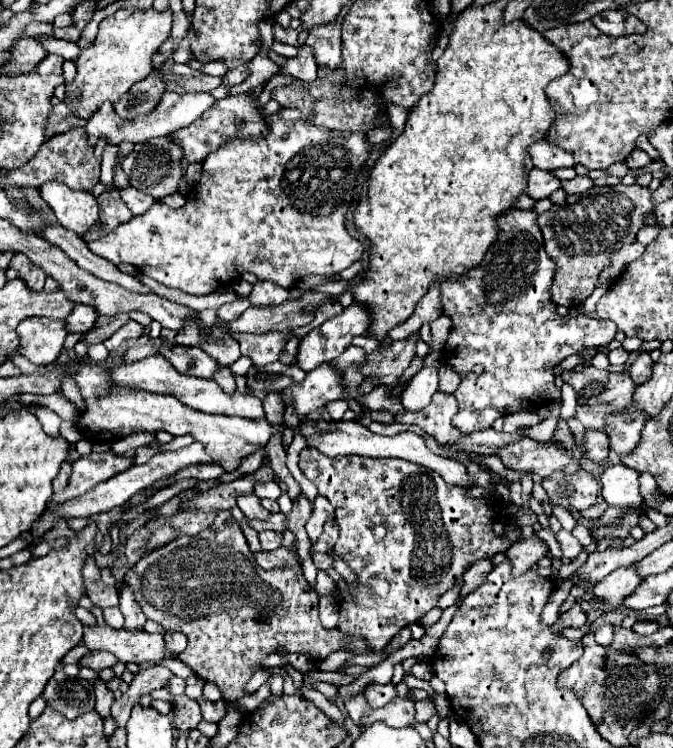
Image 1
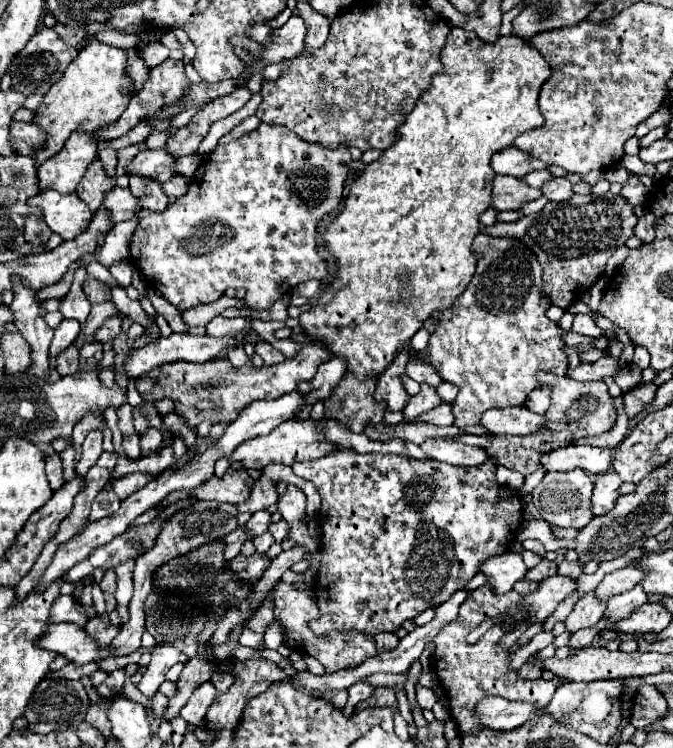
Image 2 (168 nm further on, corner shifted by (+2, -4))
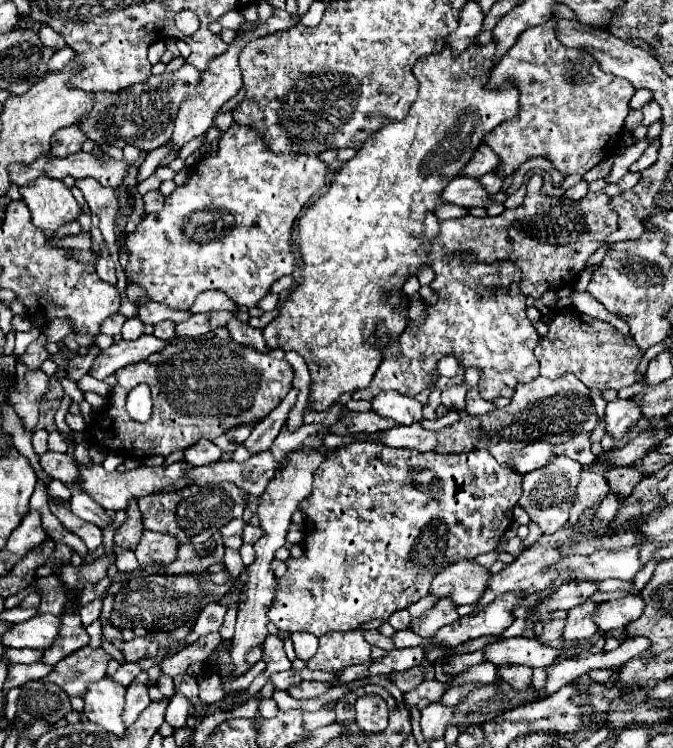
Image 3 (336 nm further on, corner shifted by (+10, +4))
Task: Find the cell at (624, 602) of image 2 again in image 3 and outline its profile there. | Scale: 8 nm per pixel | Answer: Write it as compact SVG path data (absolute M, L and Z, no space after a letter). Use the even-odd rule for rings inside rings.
M586 600L584 604L568 610L568 624L566 624L562 636L566 640L580 642L580 640L588 640L594 634L598 634L600 628L594 622L594 614L596 614L598 606L600 606L600 602Z

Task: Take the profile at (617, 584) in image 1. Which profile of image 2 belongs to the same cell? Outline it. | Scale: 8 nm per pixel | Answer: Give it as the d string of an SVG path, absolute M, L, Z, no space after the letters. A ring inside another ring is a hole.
M592 592L590 594L586 594L576 606L574 606L574 610L572 610L572 614L566 618L566 632L570 632L570 634L574 634L574 632L578 632L578 630L582 630L582 628L590 628L590 626L594 626L600 618L602 618L602 614L604 614L604 602L598 602L594 596L592 596Z

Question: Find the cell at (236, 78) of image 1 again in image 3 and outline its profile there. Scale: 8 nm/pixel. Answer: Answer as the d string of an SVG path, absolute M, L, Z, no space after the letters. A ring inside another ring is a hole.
M184 64L176 72L150 76L146 82L126 88L124 92L116 92L116 94L100 92L96 94L96 108L92 116L84 116L84 120L80 120L78 124L84 128L90 140L102 142L102 146L106 144L106 146L124 148L126 144L132 144L148 152L172 138L176 112L184 102L184 98L196 94L198 84L200 84L200 72L194 66Z

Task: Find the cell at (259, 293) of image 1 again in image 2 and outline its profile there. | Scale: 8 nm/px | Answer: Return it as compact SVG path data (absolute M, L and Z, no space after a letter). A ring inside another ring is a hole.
M218 298L216 302L212 304L206 304L206 306L196 306L196 308L190 308L186 312L182 312L182 322L186 322L188 326L206 326L208 320L212 320L214 316L222 314L226 308L230 306L236 306L236 308L246 308L244 300L238 300L238 298Z

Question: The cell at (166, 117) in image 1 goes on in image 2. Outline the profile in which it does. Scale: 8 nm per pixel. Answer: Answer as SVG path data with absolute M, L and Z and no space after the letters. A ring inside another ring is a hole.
M74 132L68 144L52 158L48 158L38 168L38 188L40 192L56 190L60 194L70 194L88 170L90 162L96 158L98 142L92 140L92 132Z

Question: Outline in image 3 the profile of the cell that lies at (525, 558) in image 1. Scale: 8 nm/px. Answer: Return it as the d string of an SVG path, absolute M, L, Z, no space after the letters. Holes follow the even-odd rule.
M460 560L444 568L432 580L430 594L442 598L452 596L456 604L470 604L480 600L480 596L488 590L492 574L486 566L480 566L476 560Z

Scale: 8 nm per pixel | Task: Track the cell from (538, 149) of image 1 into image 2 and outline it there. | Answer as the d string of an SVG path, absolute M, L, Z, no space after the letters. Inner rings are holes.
M506 148L502 152L496 152L492 156L492 170L494 174L504 174L504 176L524 176L526 172L532 170L544 170L546 164L528 156L526 152L518 150L518 148Z

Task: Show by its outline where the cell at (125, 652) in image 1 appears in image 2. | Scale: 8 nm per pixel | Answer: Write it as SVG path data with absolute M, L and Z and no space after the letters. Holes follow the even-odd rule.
M50 624L48 632L40 636L40 648L48 648L56 654L62 654L74 664L96 662L108 656L114 656L110 646L98 648L98 644L80 628L78 624Z

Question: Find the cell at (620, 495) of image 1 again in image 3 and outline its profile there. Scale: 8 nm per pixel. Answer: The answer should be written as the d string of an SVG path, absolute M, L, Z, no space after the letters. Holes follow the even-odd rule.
M584 470L580 476L580 482L577 486L576 499L574 506L570 510L569 524L574 524L576 518L586 510L596 504L600 504L610 492L610 488L605 478L593 470Z

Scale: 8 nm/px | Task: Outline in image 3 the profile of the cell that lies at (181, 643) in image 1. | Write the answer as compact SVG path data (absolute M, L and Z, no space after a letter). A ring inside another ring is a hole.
M132 684L132 686L128 686L126 708L124 708L124 722L126 722L126 726L130 726L148 704L150 704L150 696L148 696L148 686L146 684Z

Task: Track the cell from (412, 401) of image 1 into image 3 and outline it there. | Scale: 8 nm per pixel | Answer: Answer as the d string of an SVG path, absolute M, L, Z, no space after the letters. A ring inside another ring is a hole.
M382 392L376 400L372 400L372 410L404 426L422 420L422 404L400 392Z

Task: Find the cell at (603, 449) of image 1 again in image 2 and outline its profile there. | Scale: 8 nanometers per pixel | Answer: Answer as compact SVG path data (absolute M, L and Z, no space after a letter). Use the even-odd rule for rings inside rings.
M570 444L548 452L544 458L540 458L540 464L546 472L568 472L574 468L582 468L590 474L604 474L610 470L612 450Z

